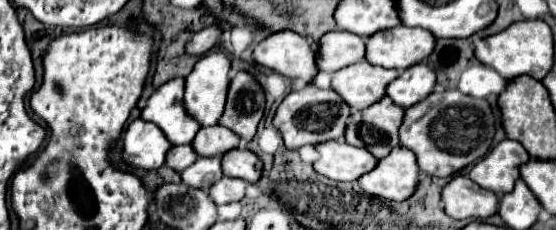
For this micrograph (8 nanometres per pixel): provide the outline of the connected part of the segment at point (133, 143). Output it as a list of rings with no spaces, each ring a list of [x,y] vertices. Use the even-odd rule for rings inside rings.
[[[136,119],[120,135],[122,161],[136,169],[158,169],[164,165],[164,155],[172,145],[154,123]]]

